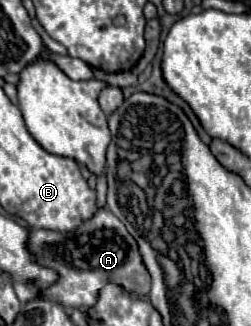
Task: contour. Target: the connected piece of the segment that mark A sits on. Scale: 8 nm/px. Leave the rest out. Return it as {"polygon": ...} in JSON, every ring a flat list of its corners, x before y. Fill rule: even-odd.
{"polygon":[[107,208,97,210,93,218,85,220,71,232,55,232,35,228,29,230,27,250,31,258,59,274,59,280,41,290,41,296,59,302,63,308,89,308,95,304,99,290,107,282,115,282,137,296,147,296,151,290,151,276,139,258,139,250,121,220,109,214]]}

